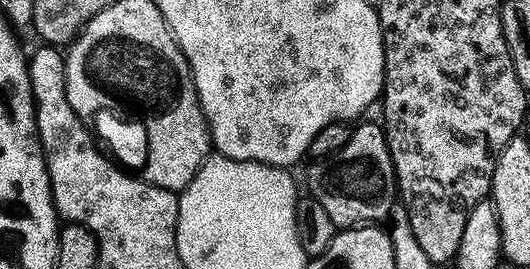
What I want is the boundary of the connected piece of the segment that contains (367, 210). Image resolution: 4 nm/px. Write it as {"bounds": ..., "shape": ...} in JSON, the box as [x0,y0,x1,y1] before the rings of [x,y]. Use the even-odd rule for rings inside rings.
{"bounds":[308,120,399,227],"shape":[[[366,120],[358,124],[351,139],[338,153],[312,162],[308,192],[327,210],[338,227],[356,227],[385,223],[390,220],[399,197],[399,186],[393,172],[393,160],[380,124]]]}

